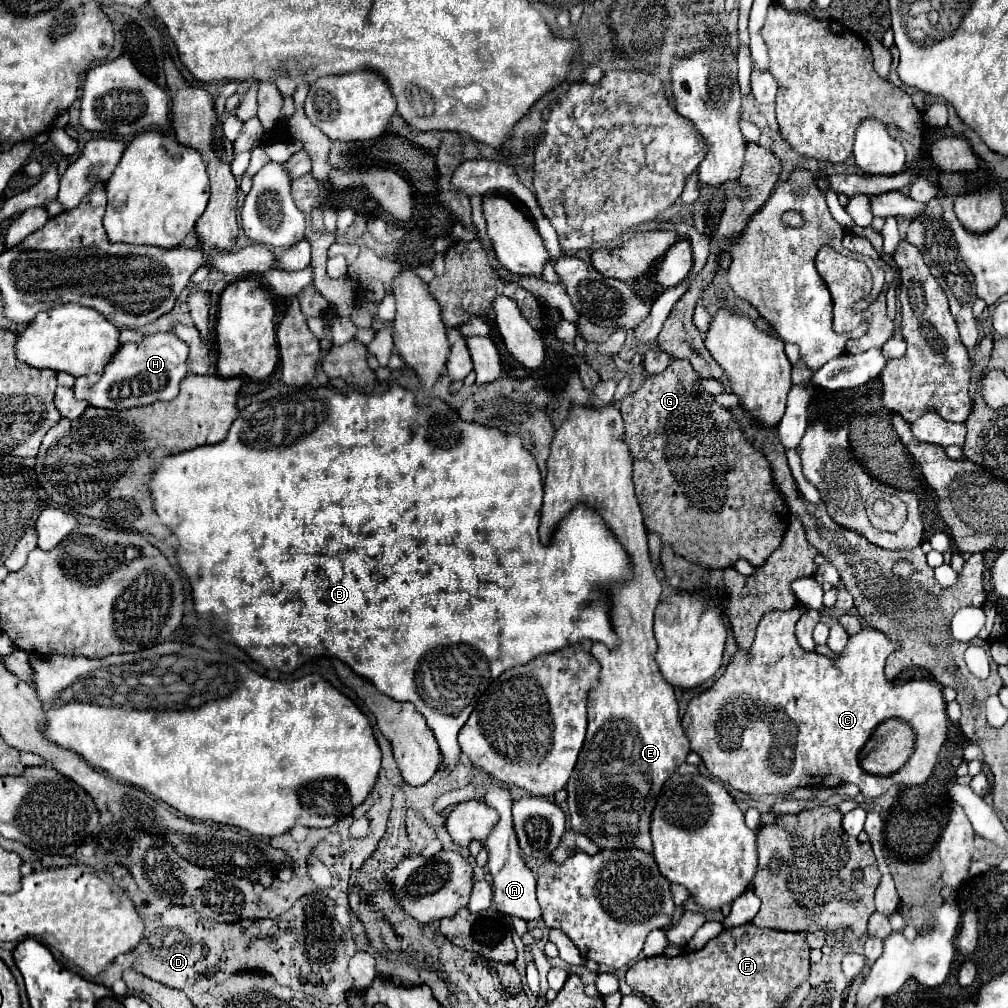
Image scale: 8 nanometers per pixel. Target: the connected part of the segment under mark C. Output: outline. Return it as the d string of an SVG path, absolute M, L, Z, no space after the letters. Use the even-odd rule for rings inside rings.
M803 606L793 608L793 612L767 612L757 626L757 636L751 650L747 654L737 650L729 660L725 674L715 680L707 692L689 702L681 724L691 742L691 750L701 756L707 770L715 778L753 796L789 792L799 786L821 788L851 782L861 788L863 796L877 798L893 784L925 784L935 768L939 750L947 736L943 688L931 679L914 679L905 684L893 684L887 680L884 672L886 659L897 646L895 642L889 642L883 632L873 628L863 628L857 636L849 636L849 644L837 662L817 652L805 652L797 644L793 628L803 612ZM889 718L903 720L915 730L915 750L907 764L893 776L873 776L861 768L859 752L867 744L873 730Z

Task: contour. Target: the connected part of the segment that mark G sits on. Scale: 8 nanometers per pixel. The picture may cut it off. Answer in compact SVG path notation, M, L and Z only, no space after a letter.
M671 358L671 362L665 368L665 372L647 376L641 382L637 392L633 392L633 394L623 398L619 410L621 410L623 422L625 422L625 442L629 444L629 450L633 454L633 458L635 458L633 482L635 482L635 494L637 494L637 500L639 500L639 506L641 506L641 512L643 512L645 528L649 532L655 532L661 538L661 544L671 546L671 550L677 556L681 556L681 558L685 558L685 560L689 560L693 564L701 564L705 568L729 568L729 566L735 566L737 560L749 560L749 564L753 564L755 568L763 566L765 560L771 556L771 552L783 540L783 532L785 532L787 520L789 520L789 506L787 506L785 498L781 496L781 492L777 490L777 486L773 482L771 464L765 458L765 454L759 448L755 448L751 444L751 440L745 438L745 434L739 428L733 412L729 408L717 404L711 394L707 394L707 392L703 392L699 388L699 374L693 370L693 366L687 360Z

